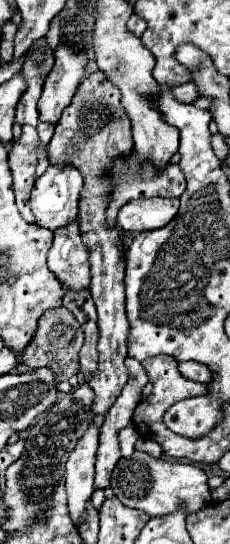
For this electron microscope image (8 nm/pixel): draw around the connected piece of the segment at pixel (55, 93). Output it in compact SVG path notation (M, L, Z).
M60 43L56 49L56 63L46 77L42 97L38 101L38 117L44 123L56 125L62 111L70 105L76 87L86 71L86 55Z

